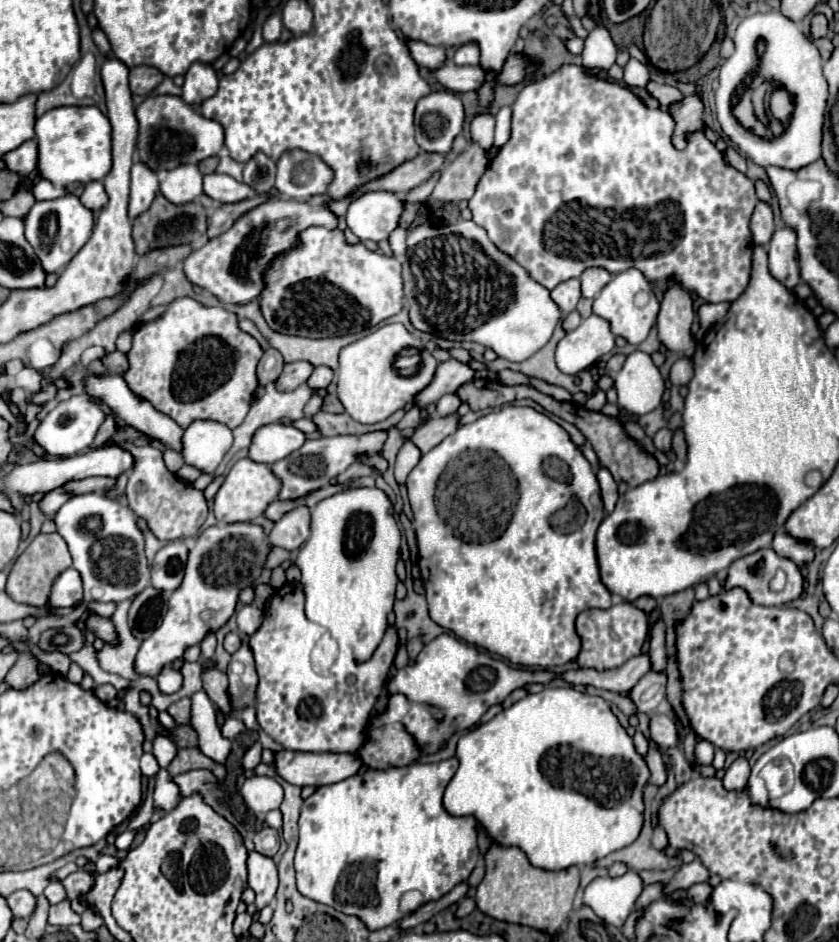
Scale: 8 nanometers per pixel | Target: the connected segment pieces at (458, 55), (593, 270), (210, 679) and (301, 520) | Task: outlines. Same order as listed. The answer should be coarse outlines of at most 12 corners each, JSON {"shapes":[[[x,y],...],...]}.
{"shapes":[[[475,43],[461,45],[453,61],[457,65],[477,65],[479,47]],[[601,267],[581,273],[583,297],[595,297],[613,279]],[[209,669],[203,687],[211,703],[231,715],[229,681],[225,673]],[[309,509],[285,513],[269,543],[287,551],[309,539]]]}

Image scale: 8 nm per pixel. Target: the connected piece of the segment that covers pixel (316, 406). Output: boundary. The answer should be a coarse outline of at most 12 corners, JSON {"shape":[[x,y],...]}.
{"shape":[[313,393],[303,413],[313,419],[323,409],[323,397]]}

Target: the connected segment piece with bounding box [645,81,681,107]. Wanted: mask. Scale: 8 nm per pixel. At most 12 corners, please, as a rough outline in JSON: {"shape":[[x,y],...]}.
{"shape":[[649,81],[645,89],[661,103],[677,101],[679,89]]}

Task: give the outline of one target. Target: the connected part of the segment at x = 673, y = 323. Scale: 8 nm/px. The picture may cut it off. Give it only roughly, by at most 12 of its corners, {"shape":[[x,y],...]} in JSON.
{"shape":[[665,281],[657,317],[659,341],[693,353],[691,293]]}

